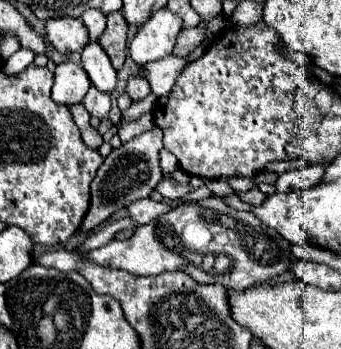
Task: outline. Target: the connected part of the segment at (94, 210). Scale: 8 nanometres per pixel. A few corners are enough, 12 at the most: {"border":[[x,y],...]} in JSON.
{"border":[[161,130],[123,142],[91,182],[79,232],[149,198],[161,180]]}

